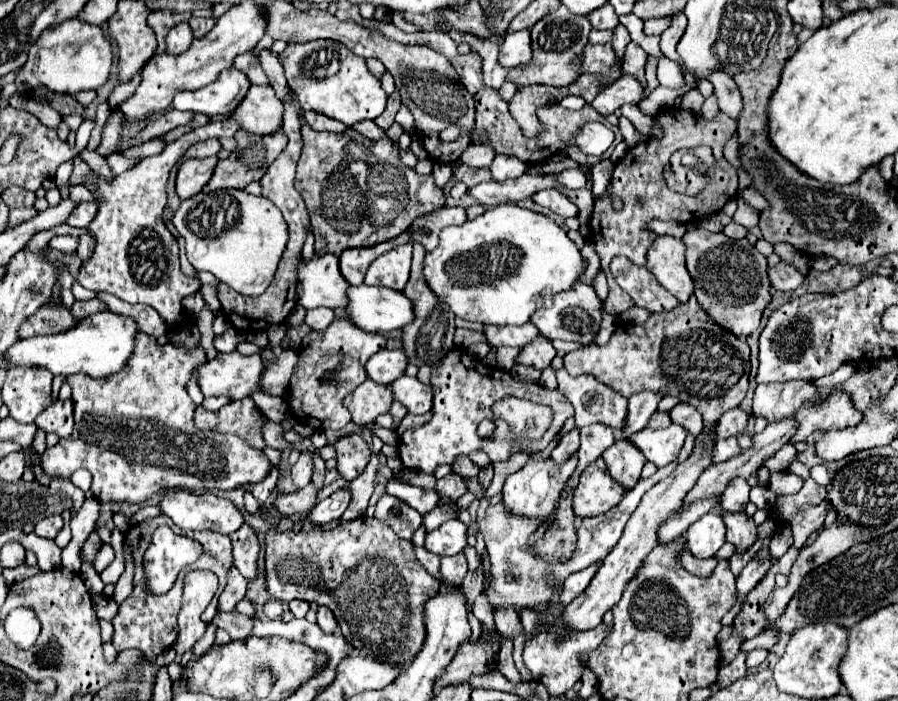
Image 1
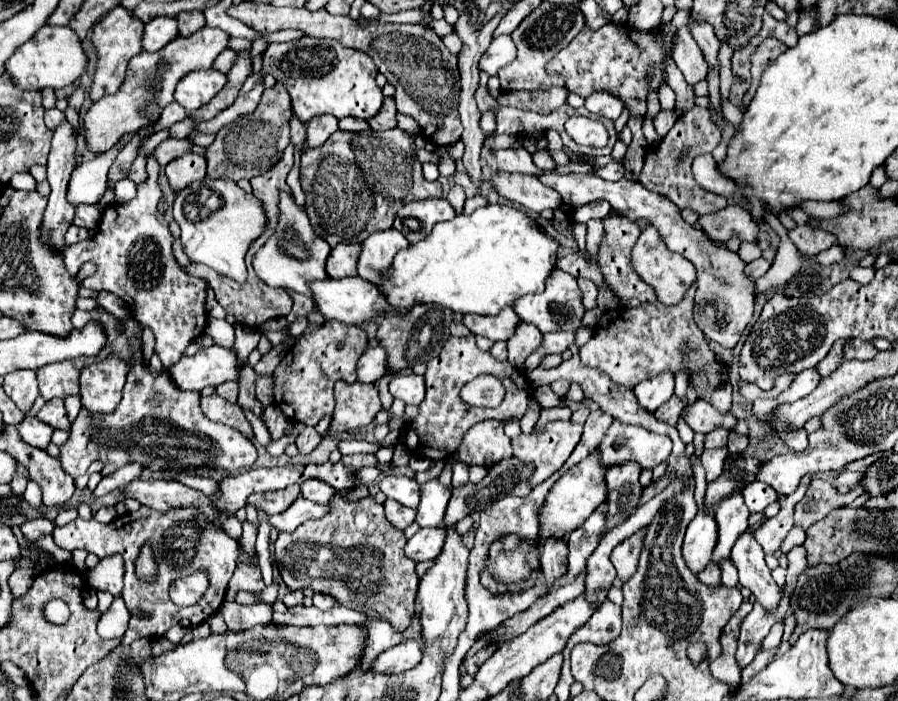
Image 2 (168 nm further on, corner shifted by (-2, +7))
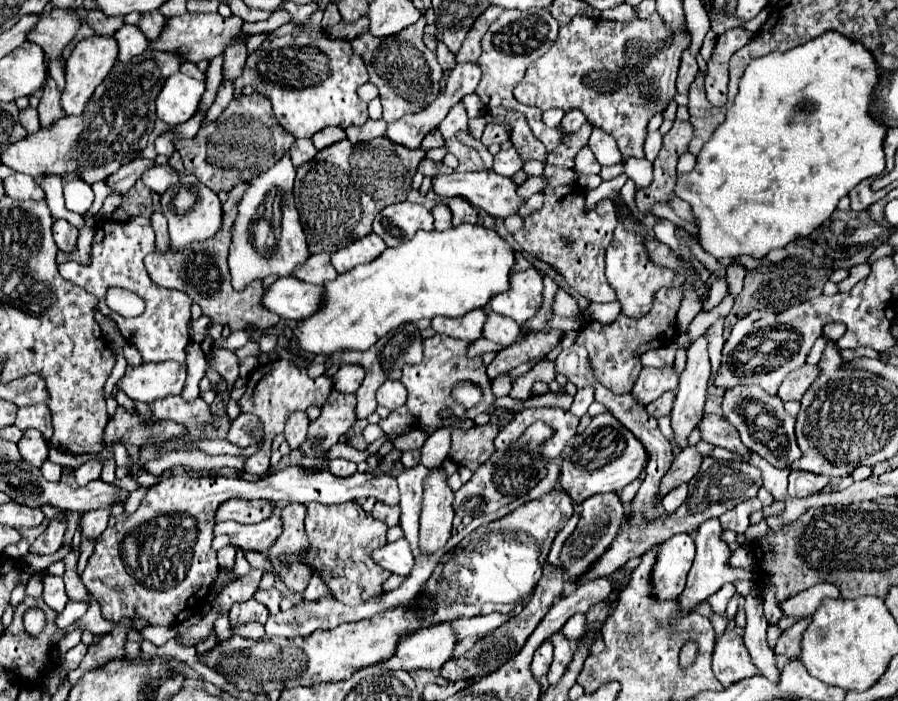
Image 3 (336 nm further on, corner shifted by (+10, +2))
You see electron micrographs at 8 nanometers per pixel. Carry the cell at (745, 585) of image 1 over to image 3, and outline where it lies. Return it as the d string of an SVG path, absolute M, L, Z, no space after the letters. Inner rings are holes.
M791 470L788 477L788 494L792 497L806 497L823 492L831 484L829 476L811 474L805 470Z

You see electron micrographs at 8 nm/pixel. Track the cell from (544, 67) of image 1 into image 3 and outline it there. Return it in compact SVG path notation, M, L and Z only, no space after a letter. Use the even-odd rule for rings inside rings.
M505 10L503 14L499 14L499 18L489 26L489 30L485 32L485 36L481 38L481 56L477 58L477 64L481 68L481 82L475 90L475 94L481 98L481 102L487 108L495 108L495 106L503 106L503 108L511 108L517 110L521 114L525 114L533 134L537 140L541 140L547 148L547 152L553 152L559 142L561 136L555 128L547 128L541 120L541 110L535 106L525 106L521 102L517 102L513 98L513 86L523 78L527 66L531 62L535 62L541 54L545 54L559 32L559 24L557 20L549 14L549 10Z

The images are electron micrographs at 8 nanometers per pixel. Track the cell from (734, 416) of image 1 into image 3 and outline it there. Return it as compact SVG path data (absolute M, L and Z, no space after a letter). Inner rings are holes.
M689 446L689 448L685 448L679 456L675 456L673 466L667 470L667 474L663 476L663 480L661 480L661 484L659 484L659 494L657 494L657 498L663 498L663 496L669 494L673 488L677 488L677 486L681 486L681 484L687 484L687 482L699 472L701 460L703 460L703 456L697 452L695 446Z

